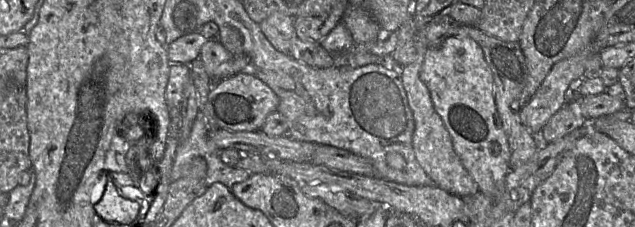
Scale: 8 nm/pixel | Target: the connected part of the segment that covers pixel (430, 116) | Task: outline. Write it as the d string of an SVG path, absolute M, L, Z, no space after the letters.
M419 29L416 35L416 59L400 68L400 78L415 121L412 145L418 163L432 179L433 184L450 194L465 198L476 193L478 186L455 152L451 137L434 109L430 92L420 79L424 56L428 48L424 29Z

